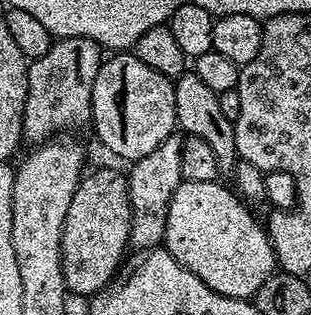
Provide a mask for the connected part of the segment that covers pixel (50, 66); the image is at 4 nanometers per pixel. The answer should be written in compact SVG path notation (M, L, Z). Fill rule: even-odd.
M57 39L45 55L29 63L23 135L30 144L50 142L56 131L90 126L93 118L93 86L103 62L102 48L89 39Z

